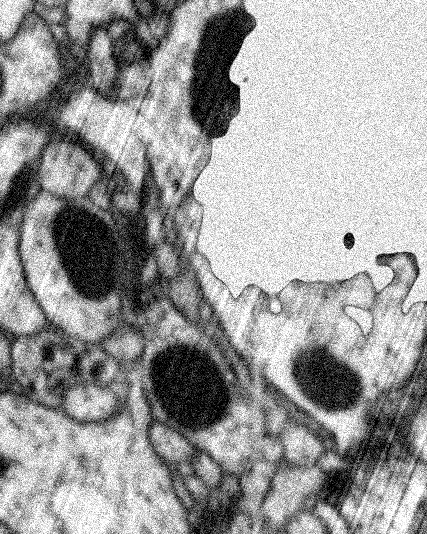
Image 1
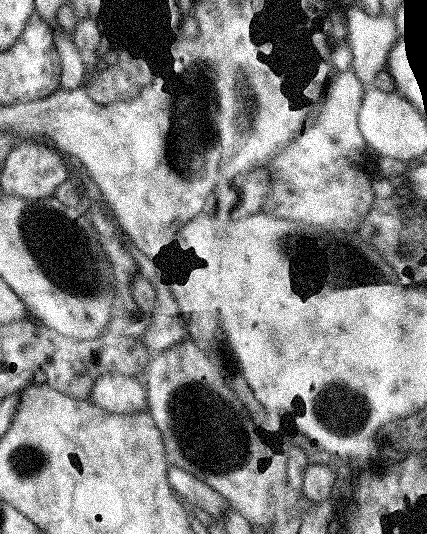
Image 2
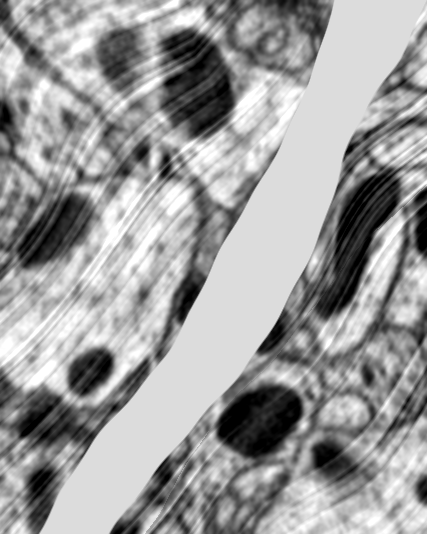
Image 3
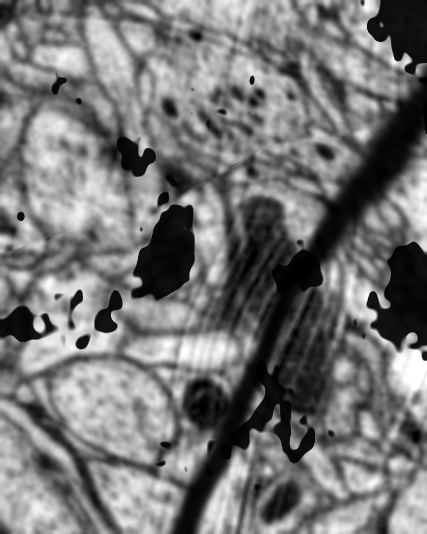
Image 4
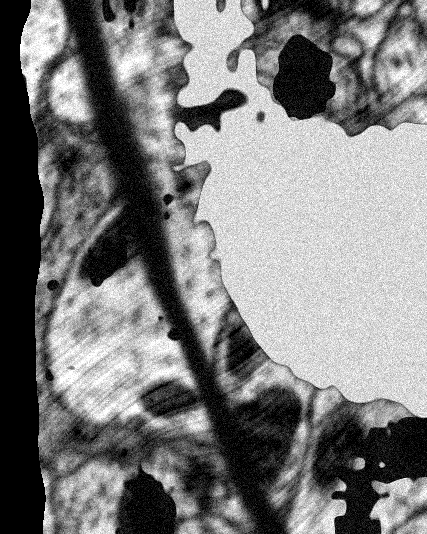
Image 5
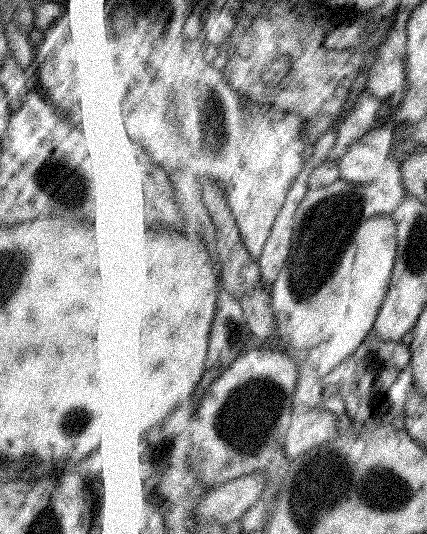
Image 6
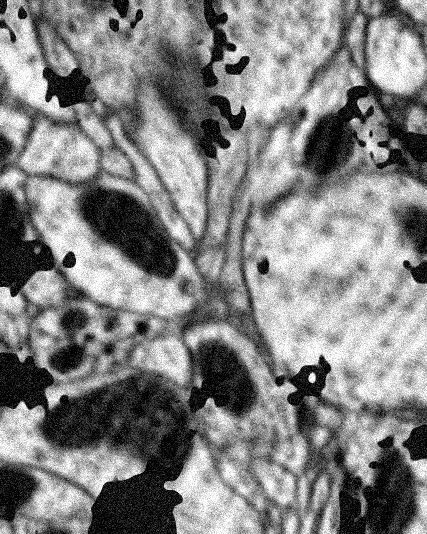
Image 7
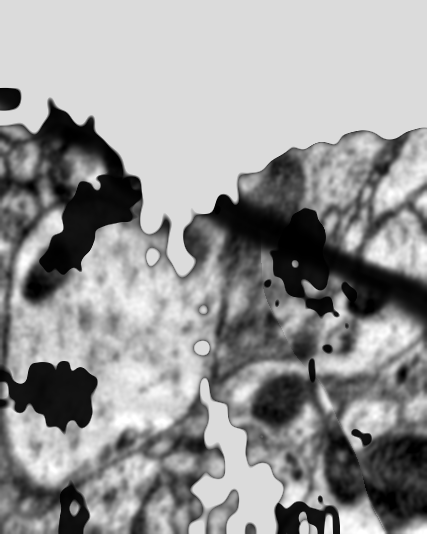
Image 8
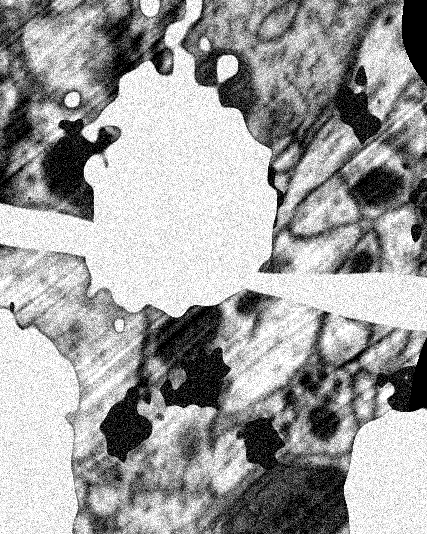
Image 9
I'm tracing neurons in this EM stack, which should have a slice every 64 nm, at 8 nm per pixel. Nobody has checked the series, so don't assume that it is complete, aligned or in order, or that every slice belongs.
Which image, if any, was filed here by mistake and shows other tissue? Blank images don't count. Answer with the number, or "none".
4

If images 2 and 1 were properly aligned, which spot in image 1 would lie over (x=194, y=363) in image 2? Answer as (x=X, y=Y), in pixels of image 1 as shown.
(x=176, y=324)

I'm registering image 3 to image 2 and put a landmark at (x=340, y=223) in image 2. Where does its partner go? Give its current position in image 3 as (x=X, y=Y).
(x=56, y=179)

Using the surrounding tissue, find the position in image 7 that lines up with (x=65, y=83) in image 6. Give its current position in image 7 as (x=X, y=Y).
(x=318, y=40)

